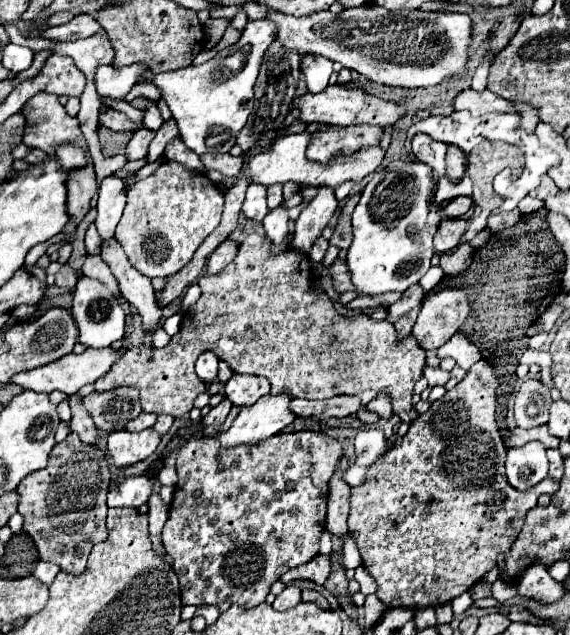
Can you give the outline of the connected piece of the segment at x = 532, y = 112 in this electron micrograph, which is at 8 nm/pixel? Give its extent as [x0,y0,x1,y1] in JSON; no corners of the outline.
[513,102,541,134]

